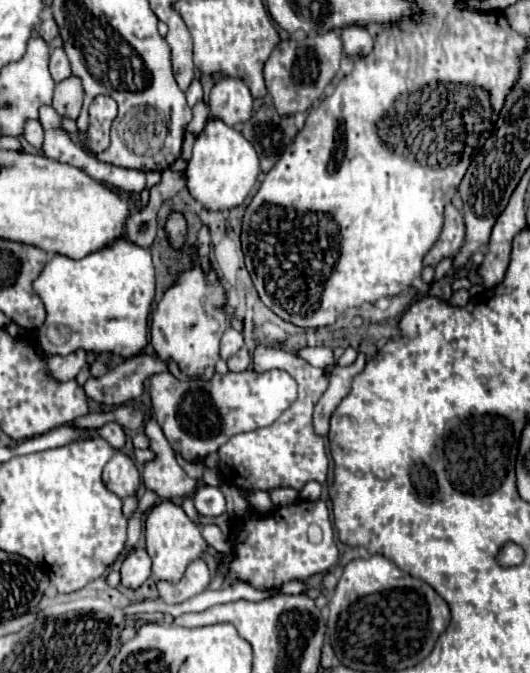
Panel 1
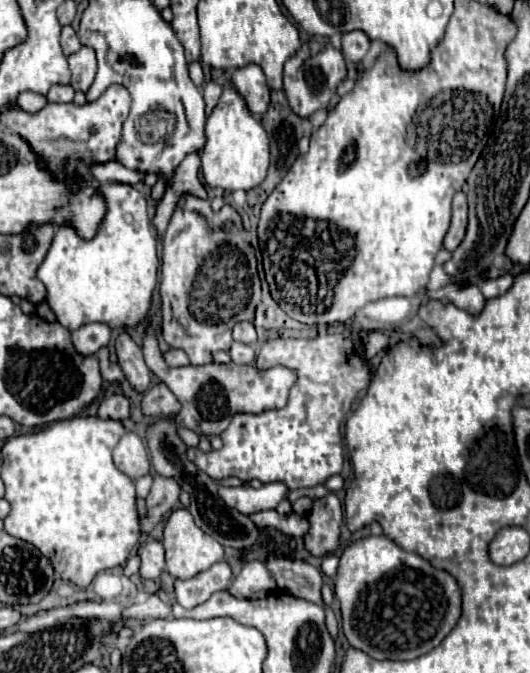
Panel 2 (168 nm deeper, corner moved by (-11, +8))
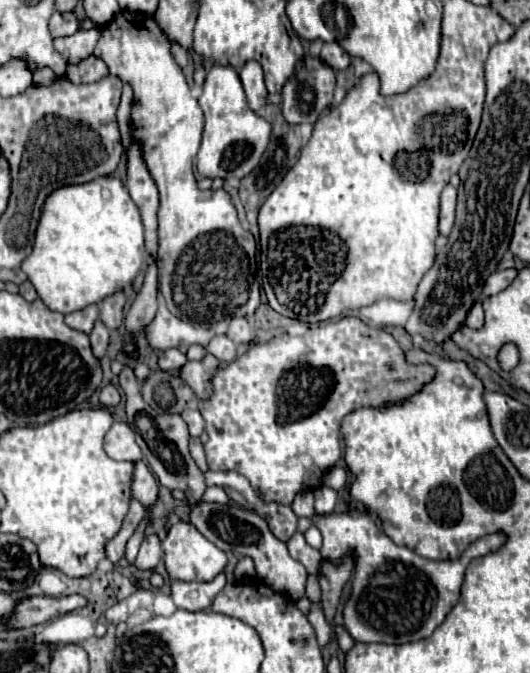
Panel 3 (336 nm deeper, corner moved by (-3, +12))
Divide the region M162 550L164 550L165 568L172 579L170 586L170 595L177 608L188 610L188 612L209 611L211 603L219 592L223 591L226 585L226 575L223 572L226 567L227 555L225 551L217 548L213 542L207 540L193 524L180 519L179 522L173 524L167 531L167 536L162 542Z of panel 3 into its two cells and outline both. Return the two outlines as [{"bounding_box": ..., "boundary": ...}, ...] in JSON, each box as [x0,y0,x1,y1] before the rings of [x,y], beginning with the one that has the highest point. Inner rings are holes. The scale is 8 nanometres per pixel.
[{"bounding_box":[162,519,228,582],"boundary":[[[180,519],[168,529],[167,536],[162,542],[162,550],[164,550],[165,568],[172,580],[209,582],[220,574],[228,564],[225,551],[217,548],[193,524],[185,522],[184,519]]]},{"bounding_box":[170,571,226,612],"boundary":[[[221,571],[209,582],[185,582],[172,580],[170,595],[177,608],[188,612],[209,611],[211,603],[226,585],[225,573]]]}]

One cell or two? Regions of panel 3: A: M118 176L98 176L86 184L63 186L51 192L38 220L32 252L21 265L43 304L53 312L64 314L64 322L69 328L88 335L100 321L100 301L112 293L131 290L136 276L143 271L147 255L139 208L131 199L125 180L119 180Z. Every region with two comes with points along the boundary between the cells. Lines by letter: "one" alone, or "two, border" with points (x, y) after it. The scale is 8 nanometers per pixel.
A: two, border (97, 305), (90, 303), (81, 309), (64, 315)

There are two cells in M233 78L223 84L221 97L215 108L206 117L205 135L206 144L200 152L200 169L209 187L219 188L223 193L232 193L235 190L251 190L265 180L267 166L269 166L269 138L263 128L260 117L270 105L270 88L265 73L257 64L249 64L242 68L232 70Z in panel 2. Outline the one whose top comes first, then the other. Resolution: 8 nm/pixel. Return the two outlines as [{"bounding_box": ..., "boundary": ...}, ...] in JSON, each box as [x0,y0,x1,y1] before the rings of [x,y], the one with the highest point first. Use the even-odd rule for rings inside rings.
[{"bounding_box":[228,64,270,117],"boundary":[[[249,64],[242,68],[232,70],[233,78],[228,80],[228,83],[237,89],[237,92],[245,98],[245,102],[251,114],[254,114],[254,117],[262,117],[264,112],[268,109],[270,105],[270,88],[266,81],[265,73],[261,67],[257,64]]]},{"bounding_box":[200,83,270,193],"boundary":[[[229,83],[223,84],[221,97],[215,108],[206,117],[205,135],[207,140],[205,147],[200,152],[200,169],[202,169],[202,175],[209,187],[219,188],[223,193],[232,193],[235,190],[251,190],[265,180],[270,153],[267,131],[263,128],[260,119],[251,114],[245,98]]]}]

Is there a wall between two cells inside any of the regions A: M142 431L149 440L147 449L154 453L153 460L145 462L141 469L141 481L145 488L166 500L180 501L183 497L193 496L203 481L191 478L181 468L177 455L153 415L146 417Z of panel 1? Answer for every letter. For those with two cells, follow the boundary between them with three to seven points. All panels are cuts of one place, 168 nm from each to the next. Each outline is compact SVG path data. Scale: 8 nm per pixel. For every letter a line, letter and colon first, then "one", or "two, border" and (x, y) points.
A: one

